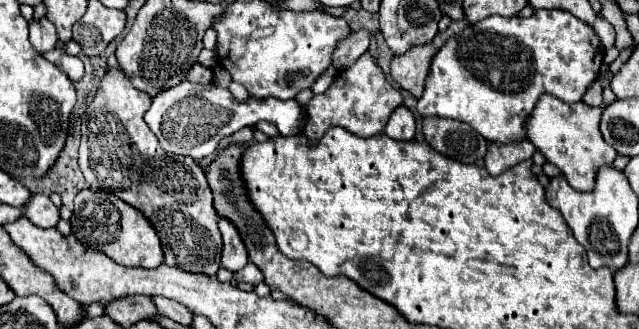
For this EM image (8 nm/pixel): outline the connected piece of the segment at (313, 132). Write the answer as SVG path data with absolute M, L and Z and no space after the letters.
M369 52L361 54L353 66L339 72L333 84L327 88L327 92L313 96L303 110L307 112L307 124L303 128L303 134L309 138L309 144L317 144L319 138L333 126L341 126L349 130L355 136L369 138L375 134L381 134L385 130L385 124L391 116L391 112L403 104L401 92L395 90L379 64L371 58Z

